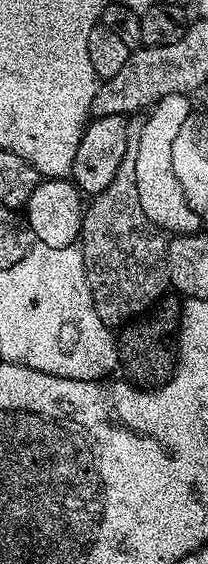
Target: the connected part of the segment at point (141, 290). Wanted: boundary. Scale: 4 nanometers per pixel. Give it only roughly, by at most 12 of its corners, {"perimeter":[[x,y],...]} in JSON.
{"perimeter":[[138,140],[80,226],[100,319],[120,328],[169,289],[165,231],[142,212]]}

